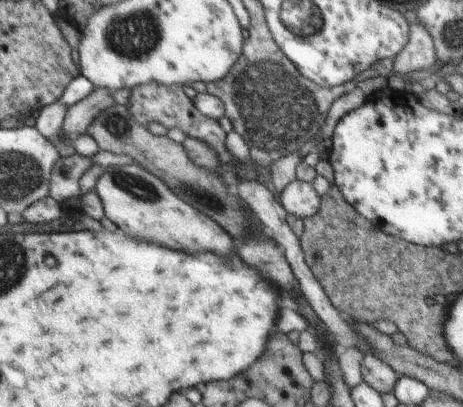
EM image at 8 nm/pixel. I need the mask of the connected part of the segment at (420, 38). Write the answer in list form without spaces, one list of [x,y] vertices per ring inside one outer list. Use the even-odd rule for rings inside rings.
[[[418,19],[410,26],[407,45],[394,58],[394,73],[410,73],[430,69],[438,64],[434,39]]]

